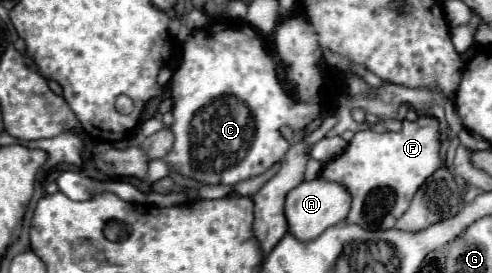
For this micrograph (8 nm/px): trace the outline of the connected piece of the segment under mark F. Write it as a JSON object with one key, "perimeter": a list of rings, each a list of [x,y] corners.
{"perimeter":[[[418,115],[416,121],[404,119],[400,131],[358,131],[348,143],[348,149],[324,165],[322,177],[328,181],[338,181],[350,191],[352,209],[346,223],[358,223],[374,231],[394,227],[408,209],[418,187],[438,167],[442,167],[438,119],[430,115]]]}

